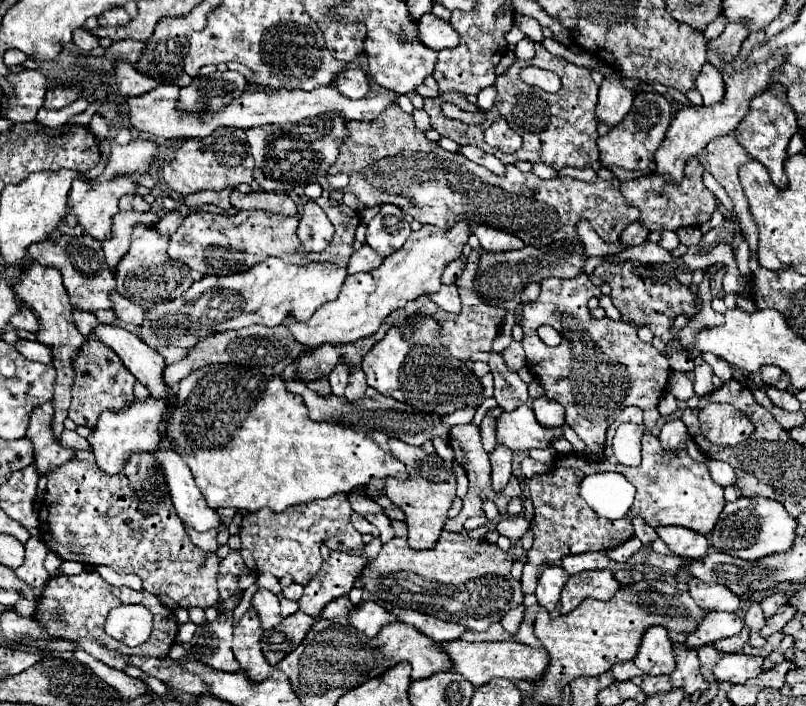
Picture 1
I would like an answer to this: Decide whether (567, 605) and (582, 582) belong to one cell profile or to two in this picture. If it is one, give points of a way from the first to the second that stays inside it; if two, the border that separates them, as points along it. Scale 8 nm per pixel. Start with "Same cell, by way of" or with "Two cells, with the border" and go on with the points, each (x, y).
Same cell, by way of (566, 600)

